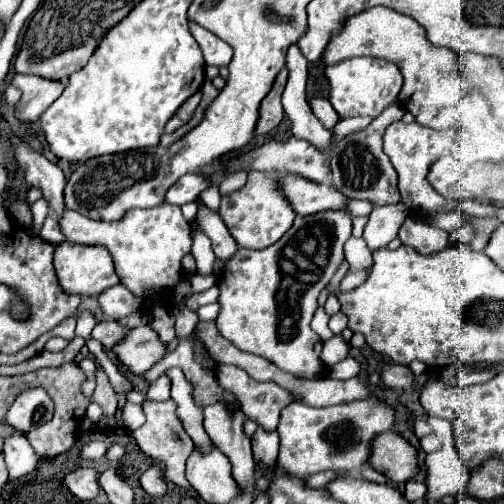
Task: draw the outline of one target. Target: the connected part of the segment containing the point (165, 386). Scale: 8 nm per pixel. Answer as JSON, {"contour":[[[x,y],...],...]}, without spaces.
{"contour":[[[161,375],[157,381],[153,381],[149,385],[149,391],[147,391],[147,399],[149,401],[167,401],[171,395],[169,395],[169,389],[171,389],[171,381],[167,375]]]}

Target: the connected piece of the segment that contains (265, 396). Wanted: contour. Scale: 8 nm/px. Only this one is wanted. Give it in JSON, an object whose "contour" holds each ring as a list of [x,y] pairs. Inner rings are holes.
{"contour":[[[217,365],[215,373],[223,388],[239,397],[241,409],[247,419],[255,421],[257,427],[265,431],[277,429],[281,409],[293,401],[291,391],[279,387],[273,381],[255,381],[237,365]]]}

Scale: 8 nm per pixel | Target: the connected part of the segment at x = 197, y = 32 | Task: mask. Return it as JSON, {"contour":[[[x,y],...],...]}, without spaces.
{"contour":[[[189,21],[189,29],[191,29],[191,35],[197,39],[207,65],[215,65],[215,67],[229,65],[229,61],[231,61],[231,47],[225,41],[221,41],[219,37],[215,37],[211,31],[203,29],[195,21]]]}

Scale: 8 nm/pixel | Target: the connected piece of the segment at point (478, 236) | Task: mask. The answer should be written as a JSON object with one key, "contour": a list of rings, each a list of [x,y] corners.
{"contour":[[[471,217],[471,225],[475,227],[475,239],[473,239],[473,251],[483,251],[493,235],[493,231],[501,225],[499,219],[495,217],[487,217],[487,219],[477,219],[477,217]]]}

